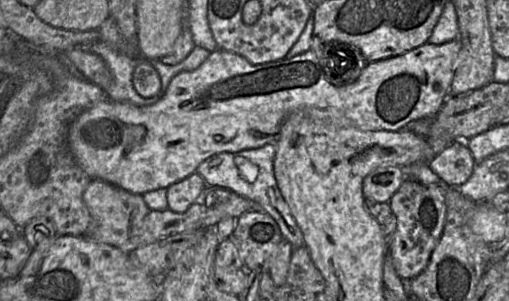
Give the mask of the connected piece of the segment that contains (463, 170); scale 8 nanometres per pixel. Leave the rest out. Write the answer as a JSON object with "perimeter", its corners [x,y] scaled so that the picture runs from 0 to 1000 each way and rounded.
{"perimeter":[[[896,472],[849,525],[841,548],[872,615],[902,618],[925,588],[935,542],[917,475]]]}

